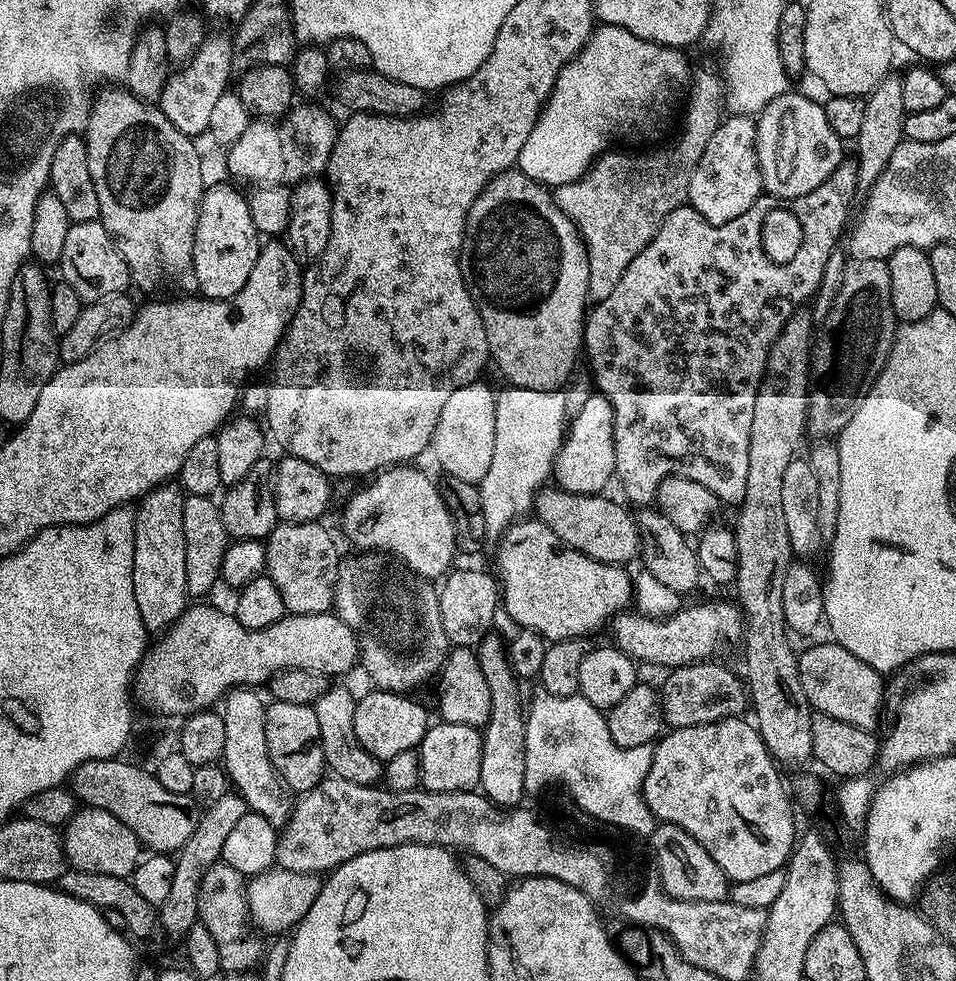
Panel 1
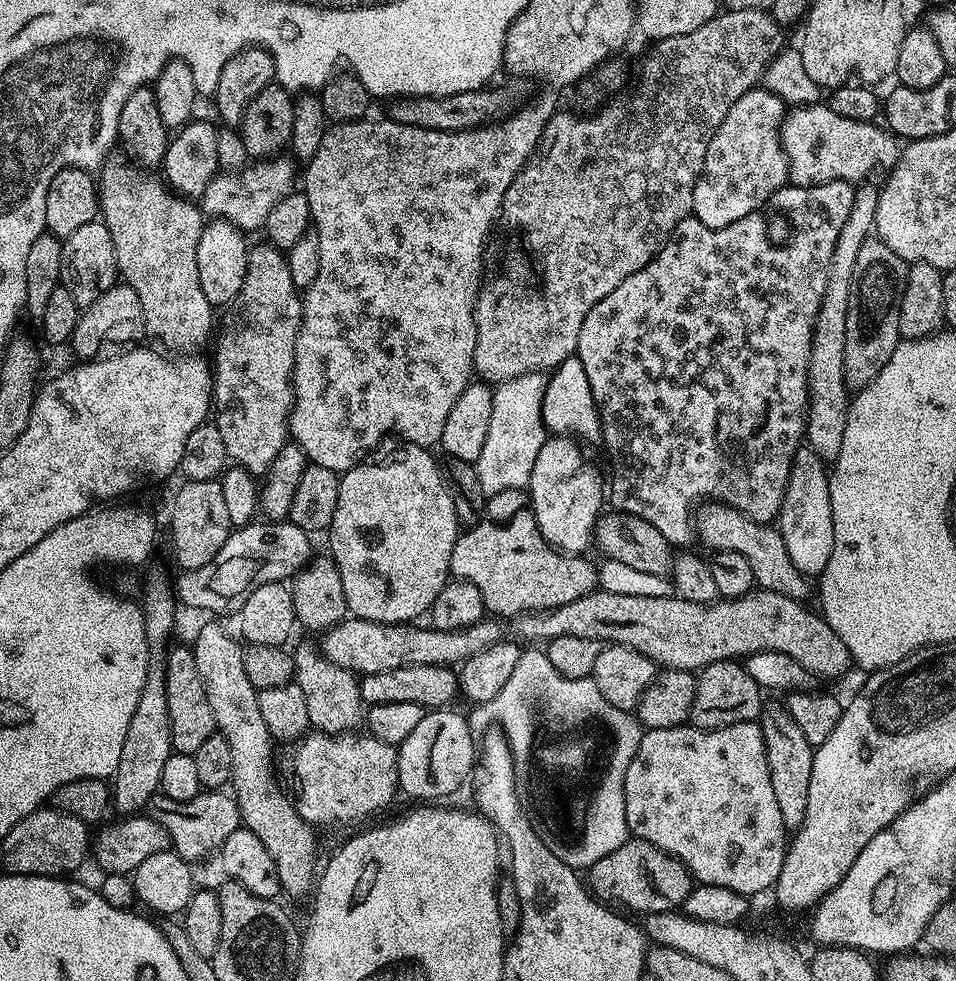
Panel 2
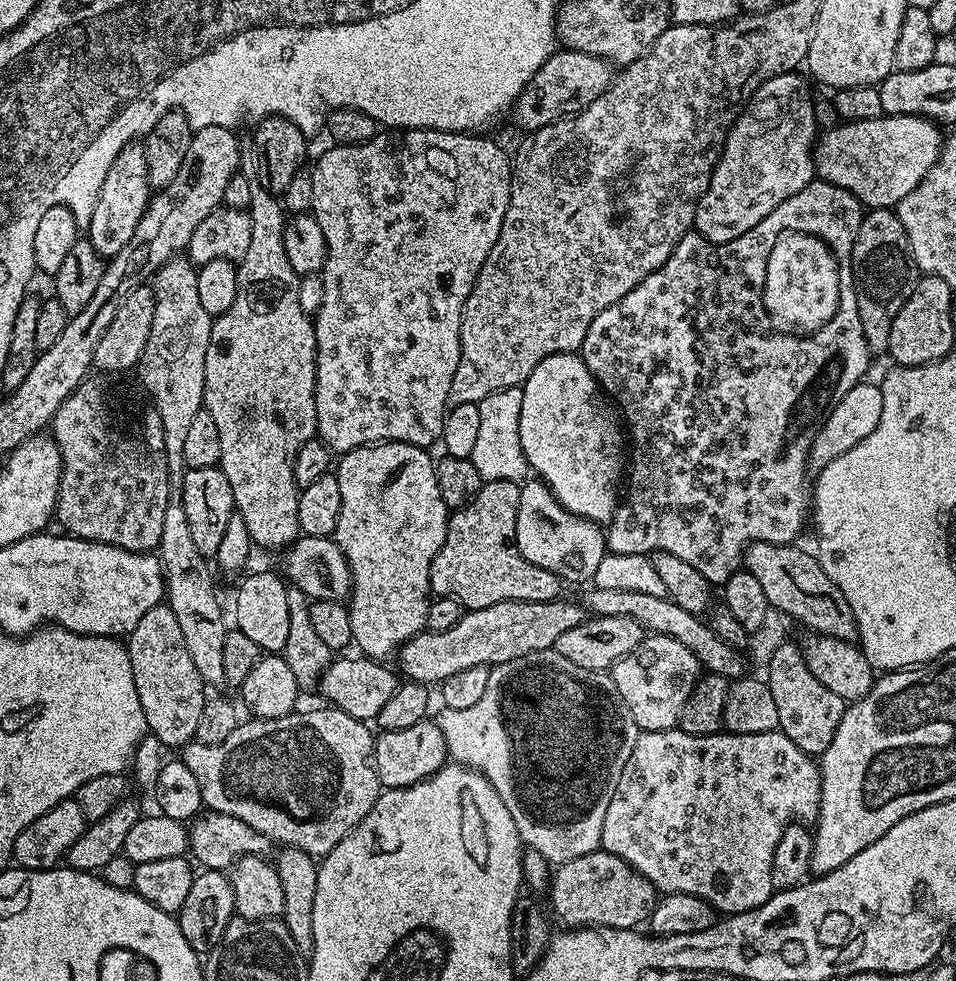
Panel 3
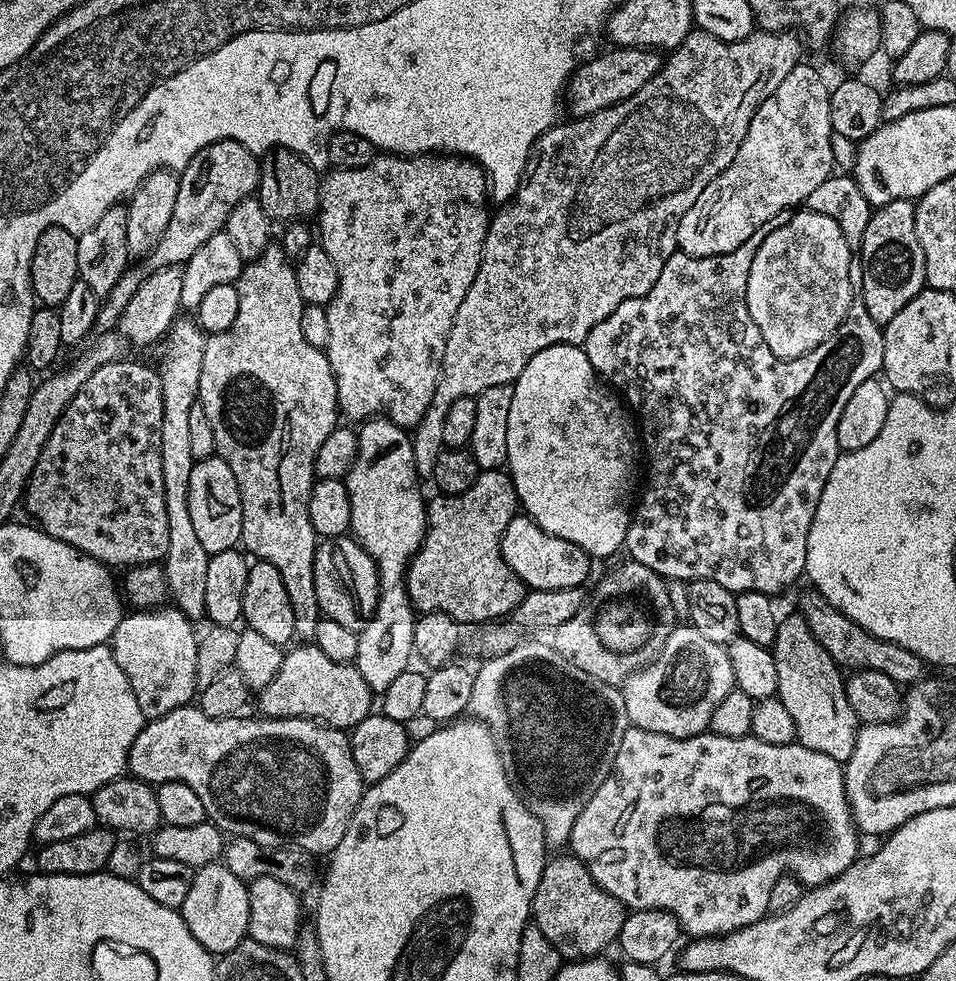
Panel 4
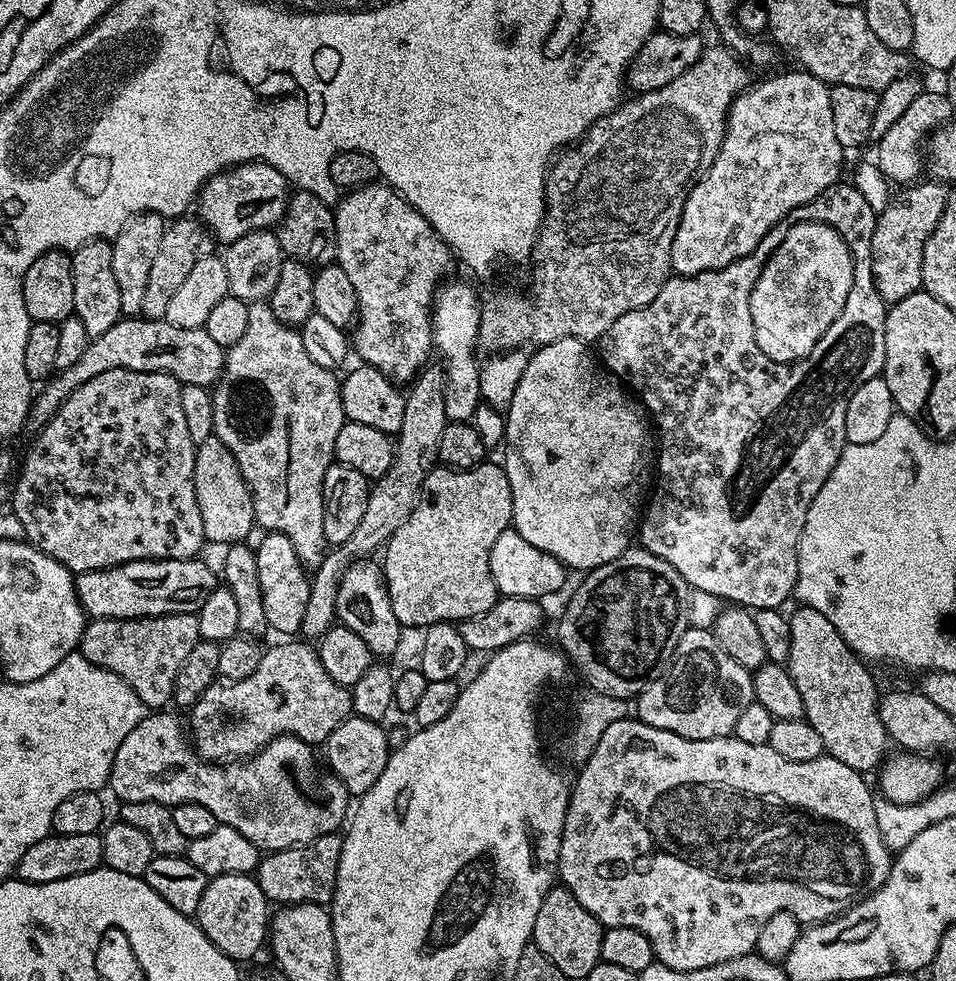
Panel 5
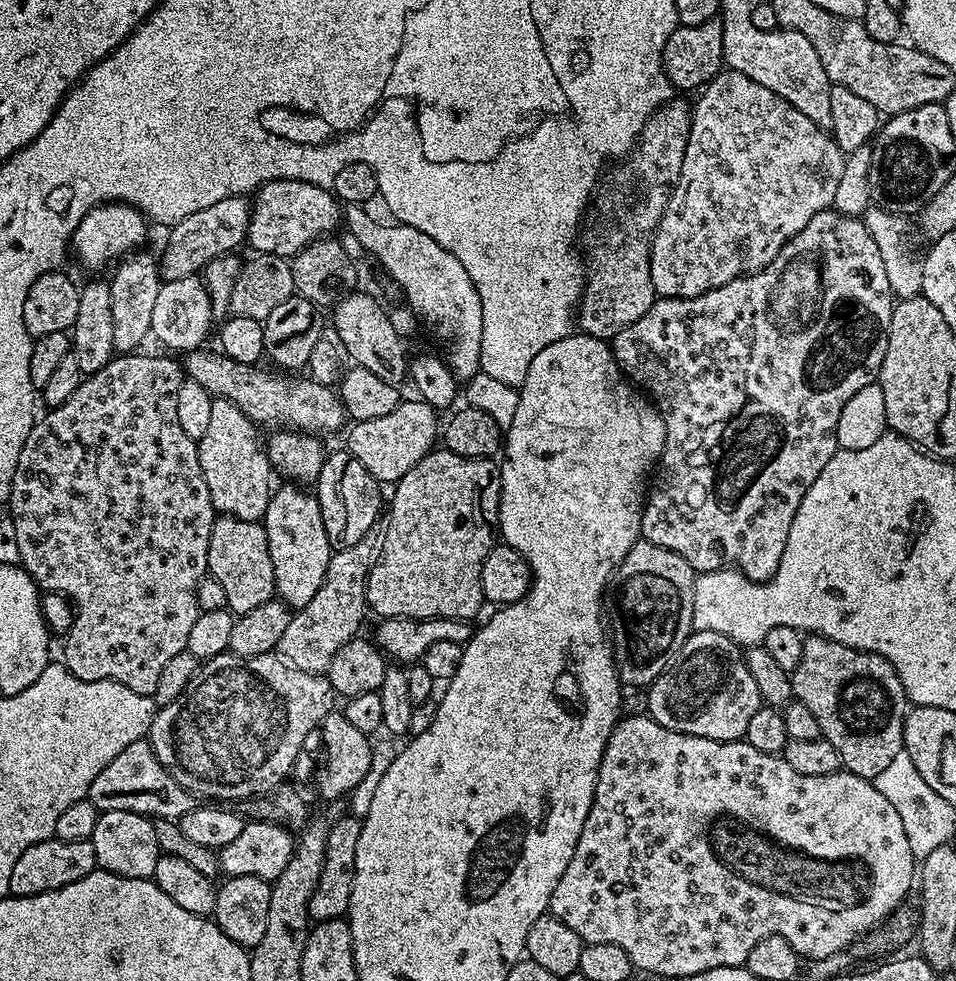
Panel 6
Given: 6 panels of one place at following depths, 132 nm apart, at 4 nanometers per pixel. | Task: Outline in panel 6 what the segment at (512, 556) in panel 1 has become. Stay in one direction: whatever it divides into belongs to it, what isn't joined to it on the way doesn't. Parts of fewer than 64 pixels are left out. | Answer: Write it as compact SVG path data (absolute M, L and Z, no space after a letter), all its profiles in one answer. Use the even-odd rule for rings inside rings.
M433 450L427 452L420 463L397 480L394 485L396 493L392 496L392 509L387 509L388 529L382 532L382 543L380 546L380 557L376 559L376 565L368 573L368 585L366 594L368 595L367 607L377 612L380 618L403 618L405 620L433 620L441 616L442 618L454 618L455 620L475 621L475 616L479 614L480 607L485 607L486 601L482 590L482 562L486 562L486 554L490 554L494 543L494 529L497 527L500 518L500 470L495 459L471 460L465 456L453 456L447 450Z

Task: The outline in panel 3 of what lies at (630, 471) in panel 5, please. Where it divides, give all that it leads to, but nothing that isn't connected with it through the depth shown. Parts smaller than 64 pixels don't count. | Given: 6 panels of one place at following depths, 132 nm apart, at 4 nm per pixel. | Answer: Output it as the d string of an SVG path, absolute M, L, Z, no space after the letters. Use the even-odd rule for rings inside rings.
M571 352L554 354L542 362L538 362L538 366L534 366L530 378L524 380L522 387L524 393L522 394L522 414L518 418L518 438L522 438L522 450L528 459L529 469L531 469L539 479L547 483L550 491L555 494L556 501L566 510L573 512L575 516L581 516L587 520L594 520L597 522L607 522L611 520L618 507L616 495L618 495L619 492L621 495L622 477L626 472L626 432L622 427L622 420L618 415L617 409L610 403L600 385L596 383L595 378L590 374L590 370L585 366L584 361L580 359L579 355Z

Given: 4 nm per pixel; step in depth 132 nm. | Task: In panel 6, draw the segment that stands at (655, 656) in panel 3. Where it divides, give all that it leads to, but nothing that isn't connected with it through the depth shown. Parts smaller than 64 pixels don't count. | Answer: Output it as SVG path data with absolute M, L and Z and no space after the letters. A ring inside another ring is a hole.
M693 631L675 660L647 689L647 715L657 720L666 730L674 730L683 736L697 736L711 740L739 740L746 734L746 726L754 710L762 707L758 686L744 661L741 645L717 632Z

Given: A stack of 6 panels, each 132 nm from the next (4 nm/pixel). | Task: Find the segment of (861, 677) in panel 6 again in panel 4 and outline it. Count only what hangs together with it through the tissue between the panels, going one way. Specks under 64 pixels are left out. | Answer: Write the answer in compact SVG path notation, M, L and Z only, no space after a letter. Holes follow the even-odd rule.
M803 615L779 617L780 625L776 641L771 646L774 667L778 670L778 690L775 697L786 706L794 721L796 740L818 754L827 754L843 766L850 754L854 754L858 721L850 710L850 698L846 698L845 673L840 665L822 650L822 642L814 638Z

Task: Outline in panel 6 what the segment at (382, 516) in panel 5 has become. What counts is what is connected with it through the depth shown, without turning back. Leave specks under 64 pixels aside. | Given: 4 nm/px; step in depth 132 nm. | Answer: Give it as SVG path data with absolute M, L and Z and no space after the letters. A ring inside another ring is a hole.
M369 534L362 538L362 542L354 542L354 546L346 550L333 552L318 594L293 615L290 626L286 626L275 646L275 651L285 662L303 672L327 673L330 662L334 662L334 654L359 633L356 631L364 620L368 603L368 573L380 557L381 543L379 535Z

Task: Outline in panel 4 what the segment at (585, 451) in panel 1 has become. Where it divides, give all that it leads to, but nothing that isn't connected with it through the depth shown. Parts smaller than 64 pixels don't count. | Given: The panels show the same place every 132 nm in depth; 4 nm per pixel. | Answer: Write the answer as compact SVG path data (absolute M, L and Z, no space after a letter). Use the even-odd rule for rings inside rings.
M518 514L508 521L500 543L502 558L514 574L524 583L525 589L531 590L566 590L587 585L588 575L592 572L593 557L582 546L566 542L554 534L546 534L527 514Z

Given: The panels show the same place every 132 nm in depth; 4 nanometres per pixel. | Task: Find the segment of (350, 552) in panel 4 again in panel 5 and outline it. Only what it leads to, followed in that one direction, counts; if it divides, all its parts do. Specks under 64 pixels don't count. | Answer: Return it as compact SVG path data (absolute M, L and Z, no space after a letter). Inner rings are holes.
M354 562L341 576L336 599L336 617L339 623L361 635L375 657L388 658L384 656L390 656L397 650L404 630L398 618L394 617L383 571L377 563L374 565L372 562Z

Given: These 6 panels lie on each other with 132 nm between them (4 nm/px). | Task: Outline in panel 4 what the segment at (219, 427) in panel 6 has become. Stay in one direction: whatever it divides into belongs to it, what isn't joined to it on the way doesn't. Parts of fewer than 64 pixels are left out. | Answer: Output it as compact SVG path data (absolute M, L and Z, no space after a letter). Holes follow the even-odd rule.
M215 454L197 460L190 470L190 519L194 531L209 556L236 548L242 534L242 494L234 473L221 456Z

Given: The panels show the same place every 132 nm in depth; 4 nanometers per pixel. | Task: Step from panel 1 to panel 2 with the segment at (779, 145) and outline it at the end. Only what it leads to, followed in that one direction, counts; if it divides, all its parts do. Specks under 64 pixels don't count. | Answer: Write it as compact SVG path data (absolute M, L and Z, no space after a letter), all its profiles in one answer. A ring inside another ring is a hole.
M824 102L793 107L780 128L780 141L788 159L788 179L797 188L835 180L867 181L879 164L884 170L895 167L902 151L901 141L879 123L841 118Z

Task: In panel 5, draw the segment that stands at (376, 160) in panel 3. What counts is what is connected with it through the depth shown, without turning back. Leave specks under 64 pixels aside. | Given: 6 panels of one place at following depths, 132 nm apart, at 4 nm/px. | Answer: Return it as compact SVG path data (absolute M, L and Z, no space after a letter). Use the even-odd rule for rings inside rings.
M383 182L367 184L361 188L353 188L347 194L339 197L338 203L335 205L336 213L336 259L335 263L339 264L342 270L346 270L350 282L354 282L354 294L358 294L358 319L354 325L354 331L350 336L350 344L361 357L363 363L377 368L382 374L386 374L393 381L405 382L411 381L429 363L428 355L433 355L434 345L432 343L432 310L436 303L438 289L441 287L444 275L452 268L452 260L454 264L454 253L448 247L446 241L437 234L430 226L430 222L426 220L414 206L410 206L410 202L406 202L406 198L402 198L399 192Z

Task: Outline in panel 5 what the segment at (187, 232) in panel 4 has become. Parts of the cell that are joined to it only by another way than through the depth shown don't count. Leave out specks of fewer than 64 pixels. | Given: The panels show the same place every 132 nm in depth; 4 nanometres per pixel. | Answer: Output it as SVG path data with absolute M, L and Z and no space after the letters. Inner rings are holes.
M252 160L249 164L236 164L212 176L200 190L198 197L198 219L221 245L227 246L242 234L250 234L263 228L272 230L284 218L288 209L290 182L274 166L263 160Z

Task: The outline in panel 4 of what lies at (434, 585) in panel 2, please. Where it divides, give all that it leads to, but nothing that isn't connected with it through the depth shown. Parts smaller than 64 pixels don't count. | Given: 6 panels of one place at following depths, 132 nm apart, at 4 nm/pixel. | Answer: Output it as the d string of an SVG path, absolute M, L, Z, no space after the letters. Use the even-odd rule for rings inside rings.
M373 418L359 425L356 437L358 454L346 477L350 494L350 522L352 523L350 532L375 562L380 591L377 594L377 606L373 616L358 632L358 654L354 663L358 674L366 678L368 687L373 693L383 694L386 686L390 686L390 682L398 679L398 674L409 671L411 664L408 663L414 660L414 626L418 613L408 597L406 573L413 556L424 541L424 535L428 529L428 510L426 496L420 493L422 480L416 475L411 435L405 429L399 428L393 420Z

